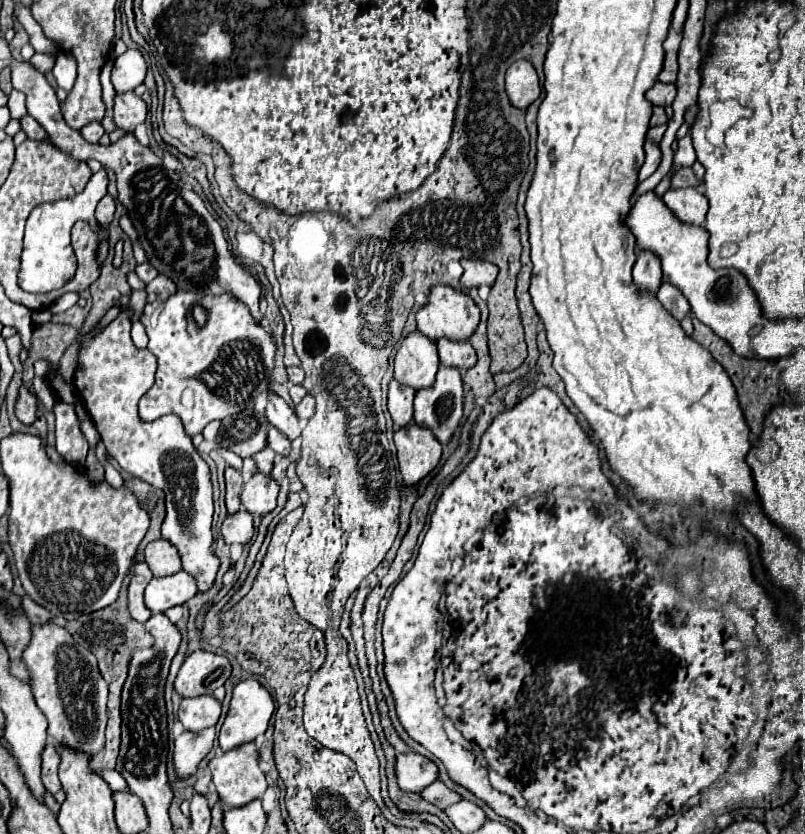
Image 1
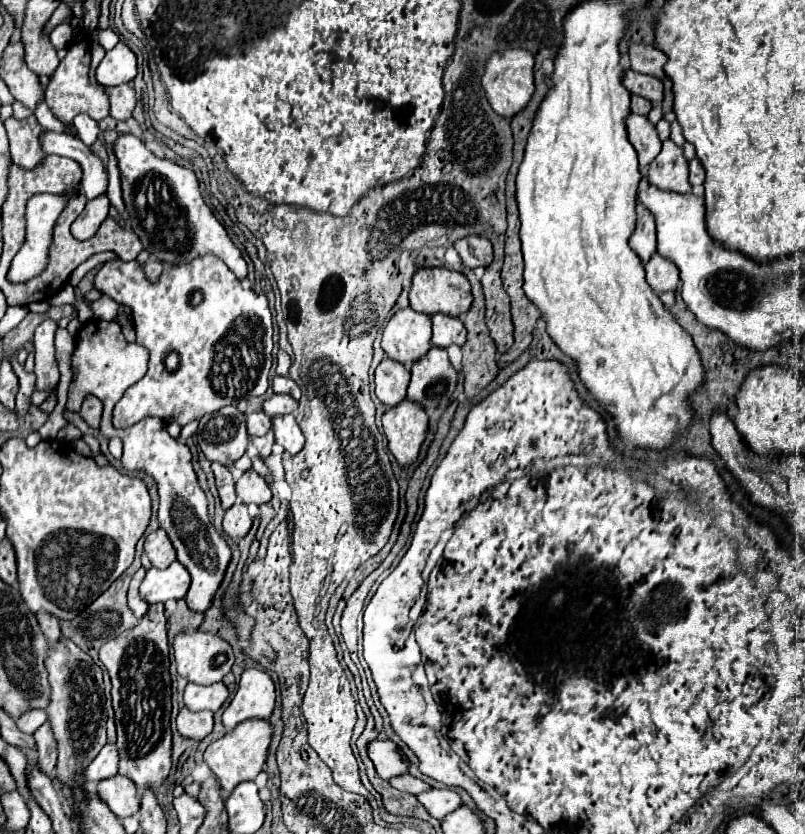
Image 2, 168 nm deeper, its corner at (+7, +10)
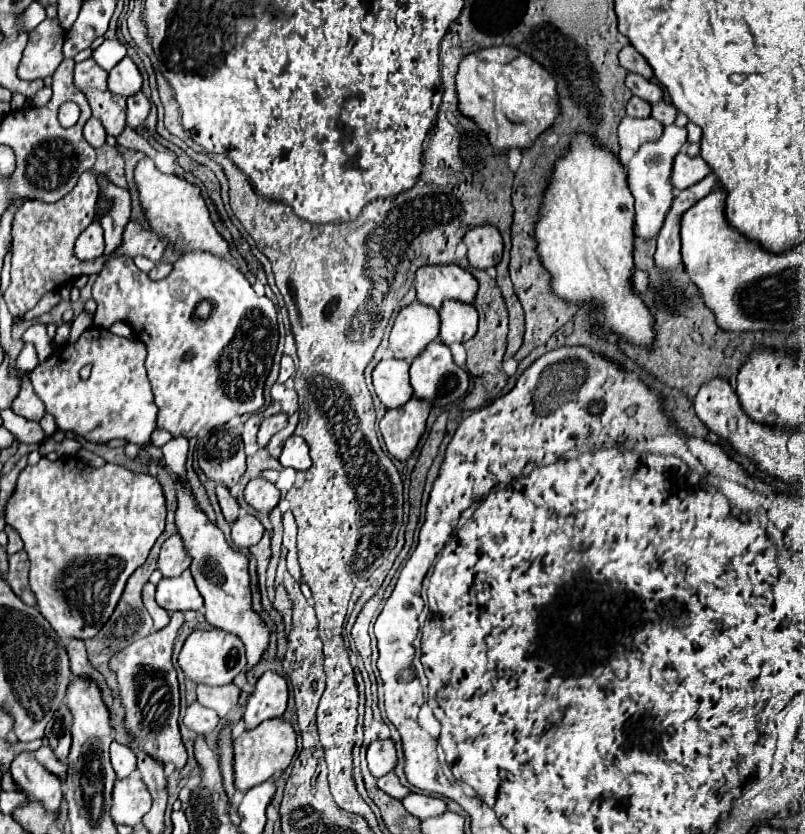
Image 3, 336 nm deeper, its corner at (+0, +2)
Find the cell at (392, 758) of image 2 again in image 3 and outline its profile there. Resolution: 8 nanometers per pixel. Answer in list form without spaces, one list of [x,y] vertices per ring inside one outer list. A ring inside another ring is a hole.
[[[391,738],[373,740],[367,748],[367,762],[369,762],[369,770],[375,778],[381,778],[383,774],[391,772],[397,764],[397,754],[395,754],[393,740]]]

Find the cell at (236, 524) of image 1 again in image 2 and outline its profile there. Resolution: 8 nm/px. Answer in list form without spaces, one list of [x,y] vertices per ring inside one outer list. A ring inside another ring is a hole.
[[[236,502],[232,508],[228,508],[226,514],[224,514],[222,526],[224,526],[224,532],[230,538],[234,538],[234,540],[244,538],[252,528],[252,518],[250,518],[250,514],[246,510],[246,504]]]

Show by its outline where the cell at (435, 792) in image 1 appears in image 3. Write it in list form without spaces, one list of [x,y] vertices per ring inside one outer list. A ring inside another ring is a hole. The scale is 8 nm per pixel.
[[[389,772],[389,774],[385,774],[385,776],[381,776],[379,780],[377,780],[377,786],[385,792],[385,794],[389,794],[391,798],[401,798],[401,796],[407,796],[409,794],[409,790],[399,782],[399,778],[395,776],[395,772]]]

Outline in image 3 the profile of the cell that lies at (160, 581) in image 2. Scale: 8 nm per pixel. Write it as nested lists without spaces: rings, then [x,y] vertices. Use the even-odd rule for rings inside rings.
[[[189,570],[177,578],[163,578],[157,586],[157,604],[167,612],[175,610],[201,610],[203,598],[193,582]]]

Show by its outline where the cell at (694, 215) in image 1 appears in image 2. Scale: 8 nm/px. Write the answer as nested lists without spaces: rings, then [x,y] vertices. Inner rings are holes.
[[[670,138],[662,142],[662,152],[648,166],[646,178],[660,190],[678,194],[692,192],[692,184],[688,180],[688,160],[682,156],[682,148],[678,148]]]

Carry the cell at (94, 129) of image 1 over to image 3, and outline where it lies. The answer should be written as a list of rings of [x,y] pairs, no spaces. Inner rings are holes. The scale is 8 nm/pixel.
[[[89,118],[87,120],[87,124],[83,128],[83,134],[85,134],[85,140],[93,148],[99,148],[101,144],[105,144],[105,128],[103,128],[103,124],[97,118]]]

